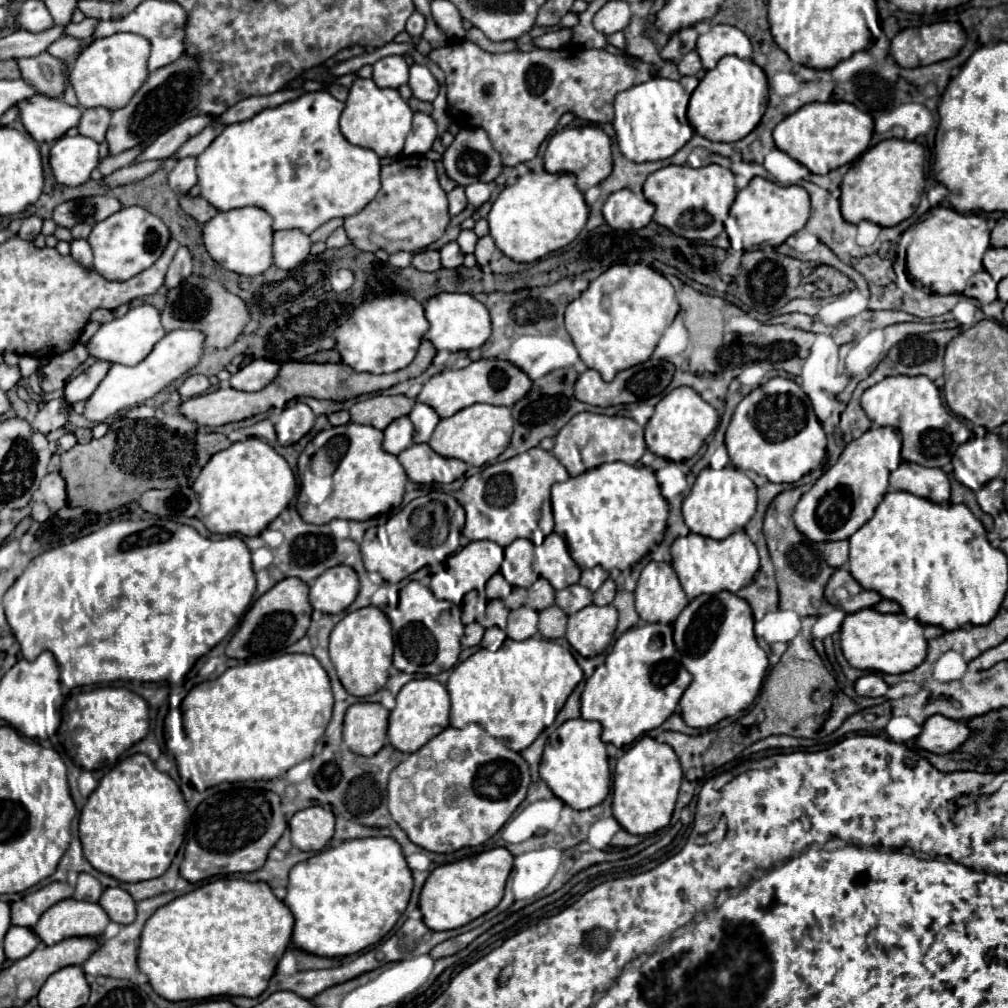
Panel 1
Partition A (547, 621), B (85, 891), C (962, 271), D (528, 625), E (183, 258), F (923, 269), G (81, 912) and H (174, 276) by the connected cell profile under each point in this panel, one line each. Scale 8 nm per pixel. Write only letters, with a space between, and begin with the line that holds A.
A
B
C F
D
E H
G

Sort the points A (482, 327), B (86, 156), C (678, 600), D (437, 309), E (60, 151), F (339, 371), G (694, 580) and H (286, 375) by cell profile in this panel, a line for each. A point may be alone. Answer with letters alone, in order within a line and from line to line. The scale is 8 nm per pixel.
A D
B E
C
F H
G

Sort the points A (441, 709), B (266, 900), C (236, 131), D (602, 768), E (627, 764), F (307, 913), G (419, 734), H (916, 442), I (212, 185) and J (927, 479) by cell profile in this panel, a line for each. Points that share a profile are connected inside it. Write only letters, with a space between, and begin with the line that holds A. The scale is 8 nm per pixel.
A G
B
C I
D
E
F
H
J

